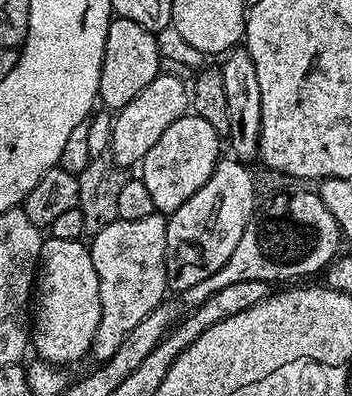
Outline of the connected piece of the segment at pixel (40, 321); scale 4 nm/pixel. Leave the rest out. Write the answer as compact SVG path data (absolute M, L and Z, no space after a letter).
M46 237L41 243L31 306L30 343L36 355L44 362L60 366L79 361L93 347L101 316L99 280L88 245L80 239Z

